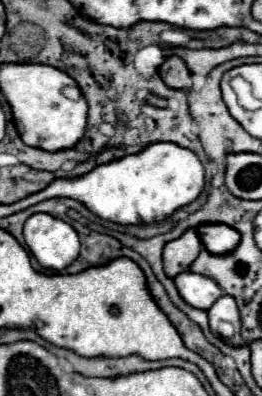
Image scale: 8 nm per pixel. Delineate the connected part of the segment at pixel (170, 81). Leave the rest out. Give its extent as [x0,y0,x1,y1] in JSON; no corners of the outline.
[159,57,191,89]

